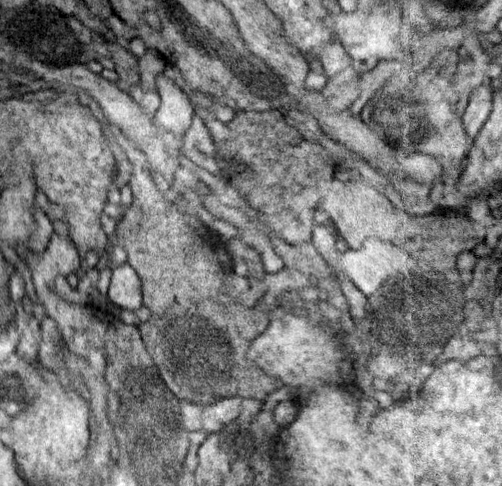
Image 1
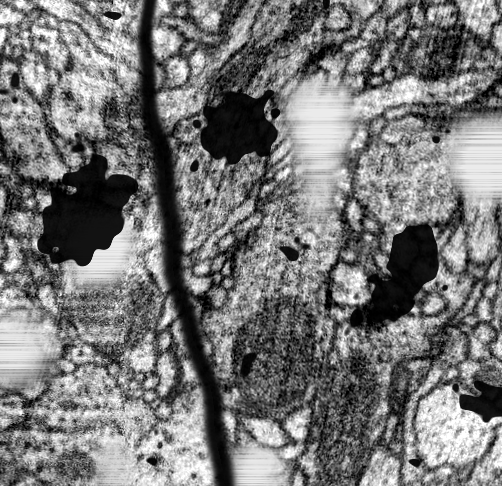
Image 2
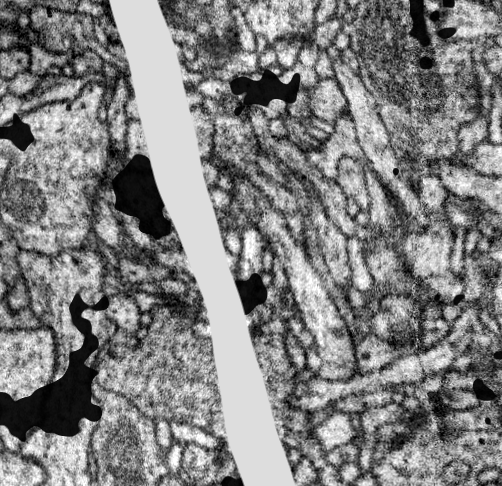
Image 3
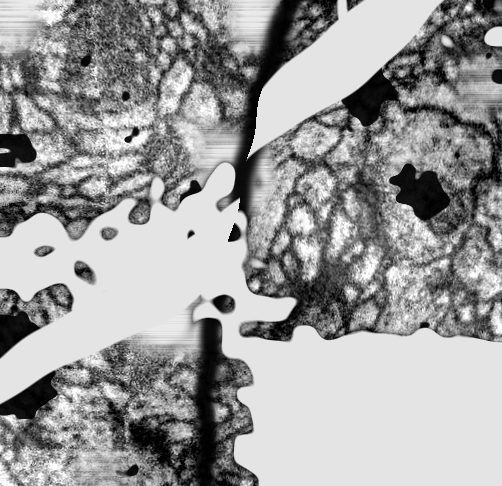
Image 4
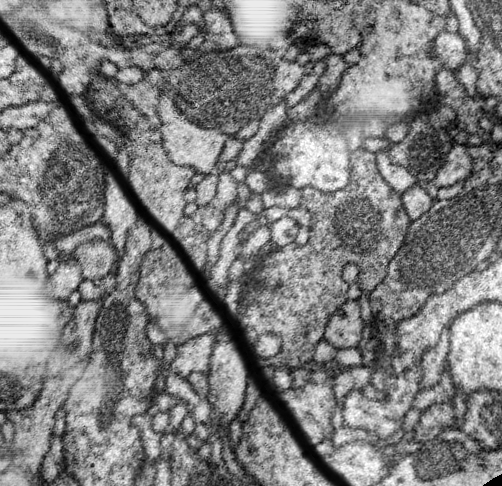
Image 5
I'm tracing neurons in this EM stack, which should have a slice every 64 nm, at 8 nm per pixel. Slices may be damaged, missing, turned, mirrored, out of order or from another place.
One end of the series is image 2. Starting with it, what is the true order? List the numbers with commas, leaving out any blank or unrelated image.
2, 1, 5, 4, 3

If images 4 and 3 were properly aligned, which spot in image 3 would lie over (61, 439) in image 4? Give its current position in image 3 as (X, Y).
(497, 417)

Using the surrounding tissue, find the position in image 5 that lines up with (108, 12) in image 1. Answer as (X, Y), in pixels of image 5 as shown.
(146, 468)

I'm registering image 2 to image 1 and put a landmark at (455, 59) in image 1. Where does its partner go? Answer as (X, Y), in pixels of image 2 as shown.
(60, 28)

